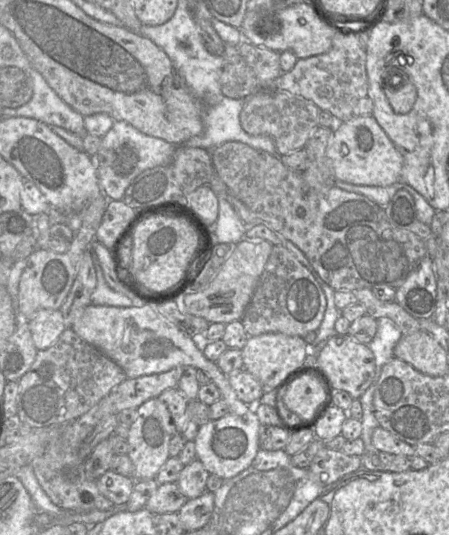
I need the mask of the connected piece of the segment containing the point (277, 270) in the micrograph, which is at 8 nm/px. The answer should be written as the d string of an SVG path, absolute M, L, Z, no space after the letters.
M273 245L263 274L240 321L249 337L266 333L282 333L303 338L310 331L318 330L324 318L326 307L325 294L309 270L286 247Z

